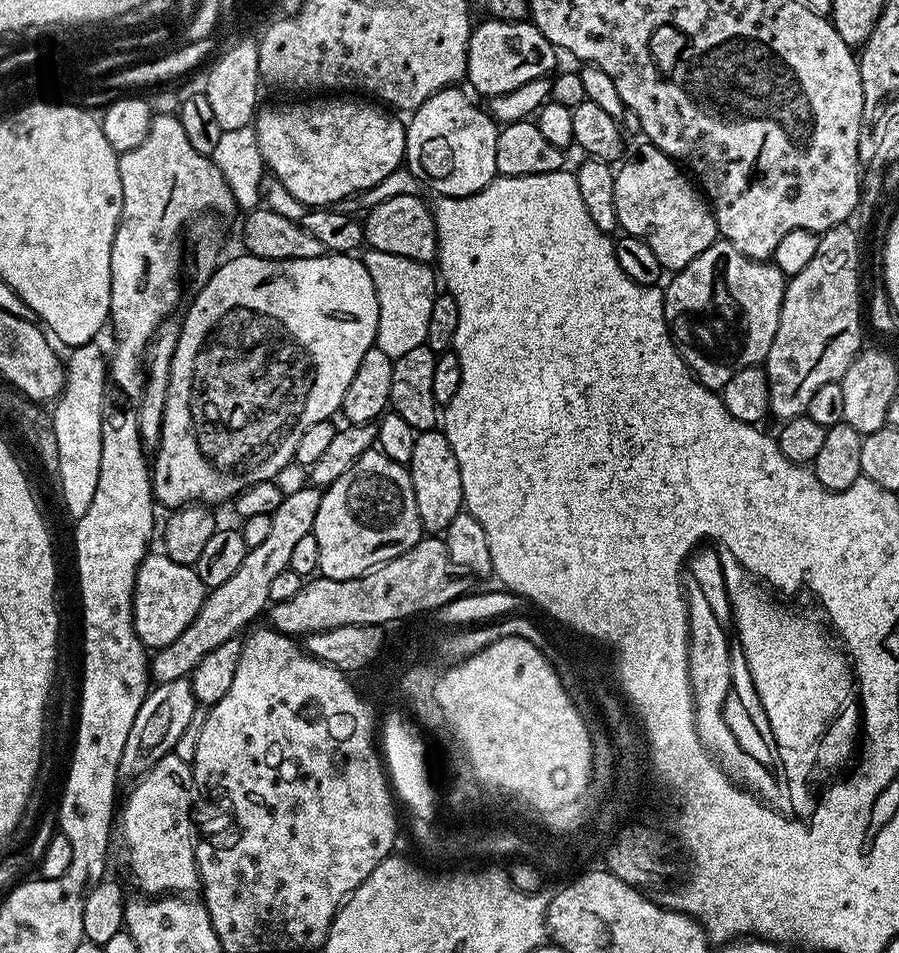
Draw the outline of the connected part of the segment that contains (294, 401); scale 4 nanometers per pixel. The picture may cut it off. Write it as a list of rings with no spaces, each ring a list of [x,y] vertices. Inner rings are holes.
[[[239,254],[233,260],[225,259],[216,271],[199,285],[200,293],[192,300],[184,320],[180,324],[180,337],[174,350],[174,358],[170,362],[170,378],[164,417],[160,427],[160,443],[155,445],[156,460],[151,461],[152,495],[157,505],[165,509],[175,510],[186,504],[201,503],[217,506],[223,500],[235,501],[240,493],[258,482],[275,480],[282,466],[293,463],[298,442],[302,434],[314,426],[314,422],[322,422],[335,417],[341,411],[340,403],[346,394],[346,386],[350,386],[354,374],[358,371],[358,362],[366,350],[374,347],[378,330],[378,298],[374,290],[374,282],[370,282],[370,274],[366,270],[363,259],[352,254],[325,254],[318,258],[298,258],[297,260],[267,260],[257,256]]]

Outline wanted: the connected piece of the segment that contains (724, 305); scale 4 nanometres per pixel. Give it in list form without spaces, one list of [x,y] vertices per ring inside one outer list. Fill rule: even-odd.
[[[720,238],[669,280],[663,289],[668,332],[700,383],[723,390],[738,370],[763,365],[778,330],[786,283],[775,263],[752,260]]]

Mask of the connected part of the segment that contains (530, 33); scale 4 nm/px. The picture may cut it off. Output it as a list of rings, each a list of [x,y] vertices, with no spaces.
[[[487,19],[473,27],[468,39],[466,80],[472,83],[473,93],[481,92],[484,98],[491,98],[518,90],[518,86],[526,86],[526,82],[534,82],[534,78],[542,78],[557,71],[558,50],[535,24],[527,19]]]

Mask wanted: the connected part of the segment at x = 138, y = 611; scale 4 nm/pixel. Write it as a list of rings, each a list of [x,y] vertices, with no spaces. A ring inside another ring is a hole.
[[[153,551],[140,564],[132,591],[132,621],[136,637],[149,650],[170,646],[170,642],[179,638],[182,630],[194,622],[198,610],[204,605],[205,595],[205,586],[193,565],[179,564],[165,556],[163,551]]]

